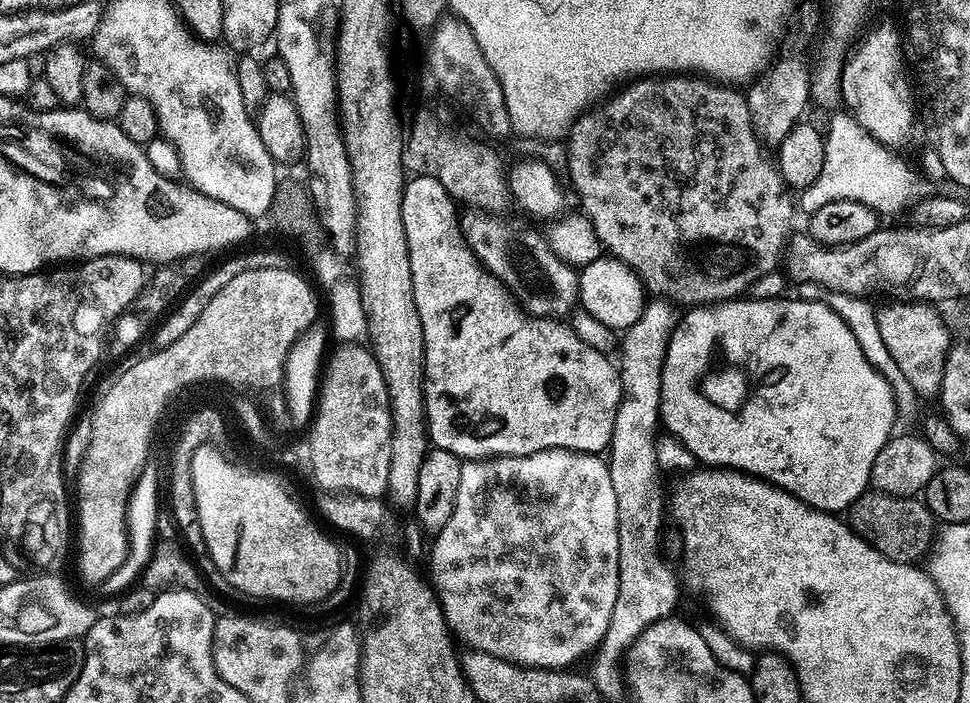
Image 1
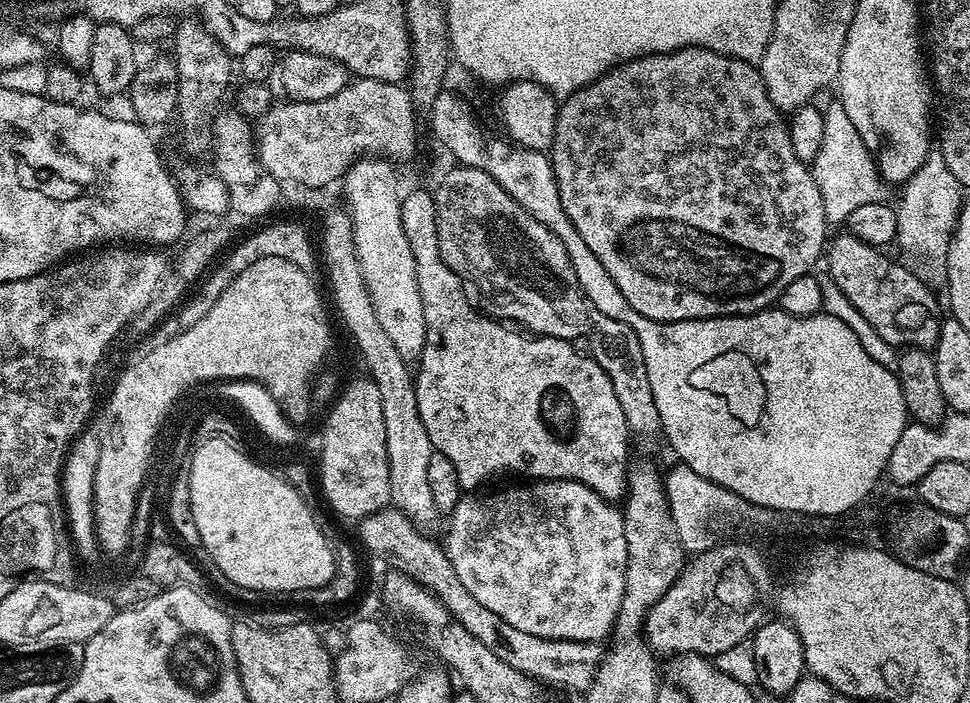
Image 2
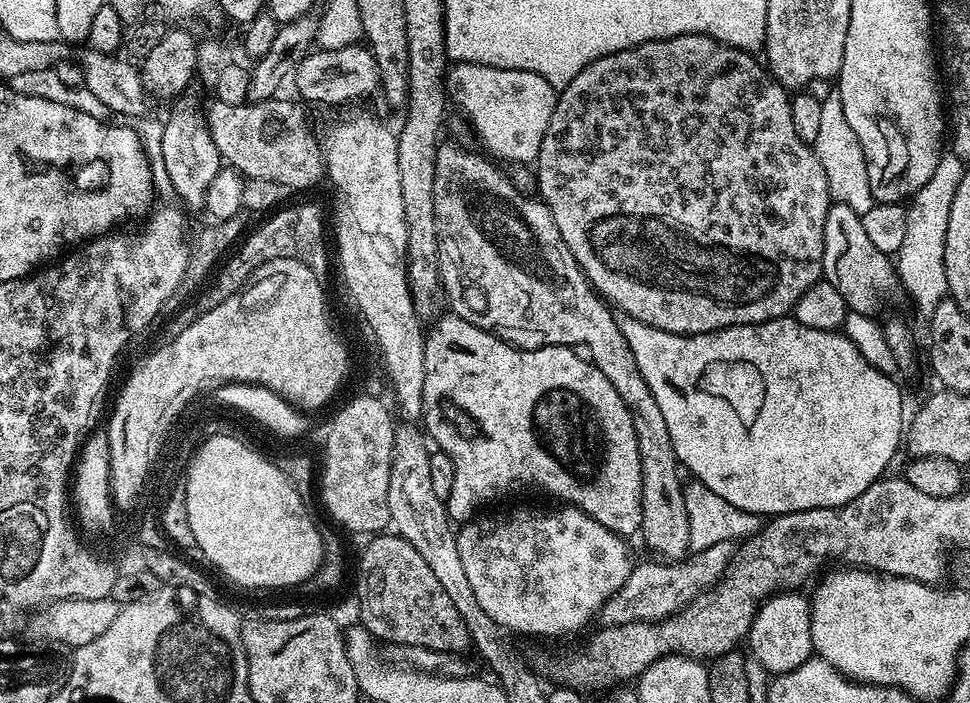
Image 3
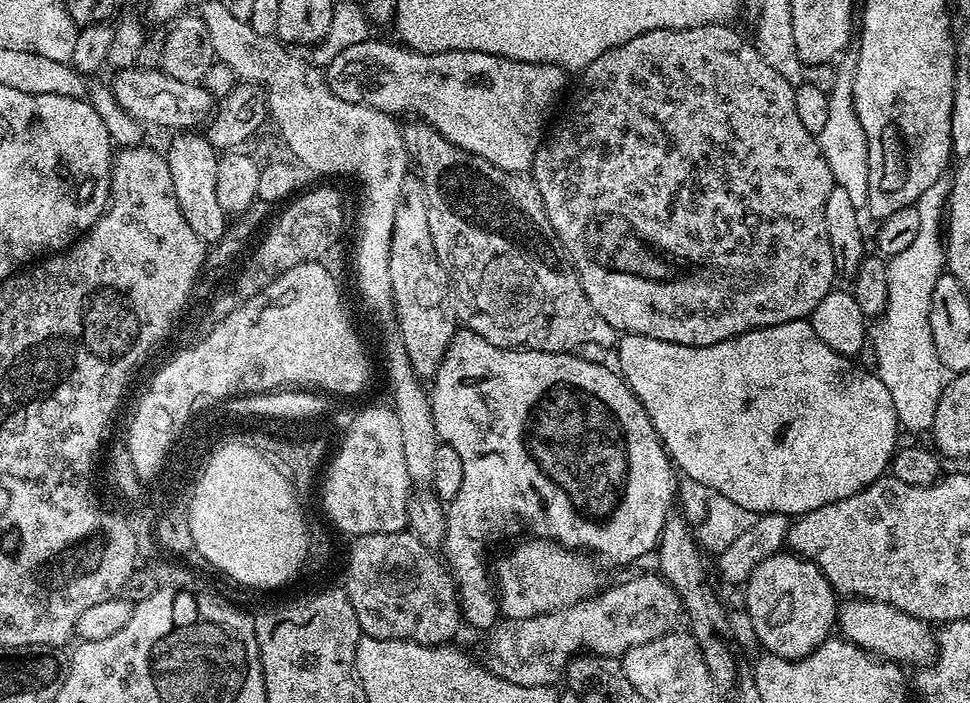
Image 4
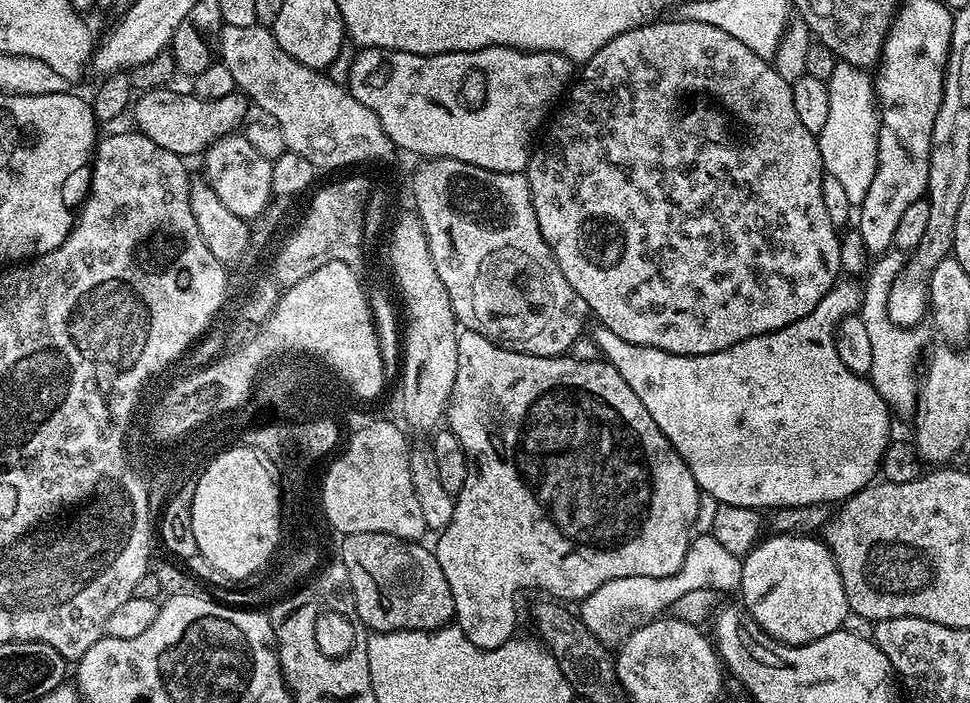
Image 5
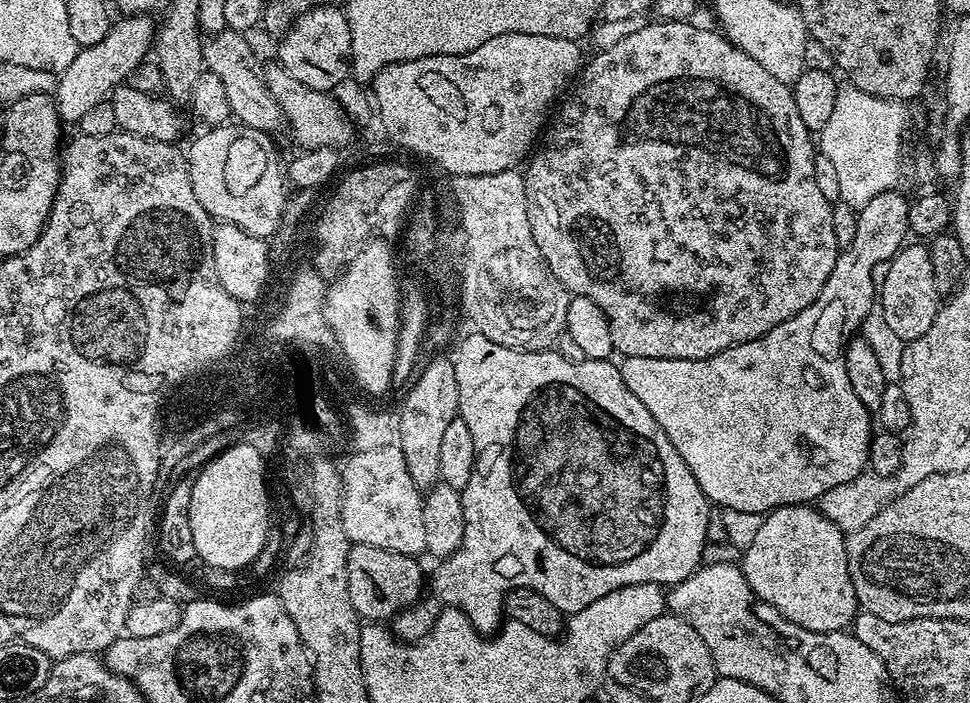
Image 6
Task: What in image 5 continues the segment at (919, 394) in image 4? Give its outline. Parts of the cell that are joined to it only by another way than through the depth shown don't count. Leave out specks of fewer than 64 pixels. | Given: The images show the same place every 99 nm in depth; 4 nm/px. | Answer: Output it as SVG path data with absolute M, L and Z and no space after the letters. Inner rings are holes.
M889 250L871 261L866 272L868 281L864 284L864 301L858 308L858 314L866 326L866 331L870 333L870 347L874 349L874 366L870 373L872 384L897 417L911 417L916 410L918 387L916 355L924 344L924 328L920 326L900 328L890 320L890 314L887 313L887 298L890 296L890 288L894 284L895 276L900 272L901 265L901 253L896 250Z

